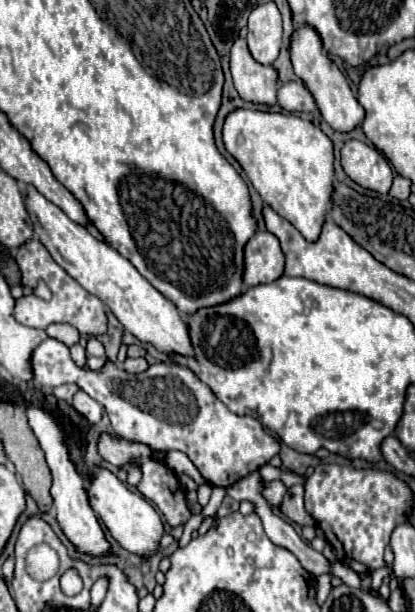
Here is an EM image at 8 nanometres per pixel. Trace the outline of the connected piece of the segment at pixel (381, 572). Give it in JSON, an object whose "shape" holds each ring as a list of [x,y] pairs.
{"shape":[[[384,566],[383,568],[377,569],[371,573],[371,587],[374,590],[374,595],[377,596],[379,593],[380,586],[384,578],[392,573],[391,566]]]}

